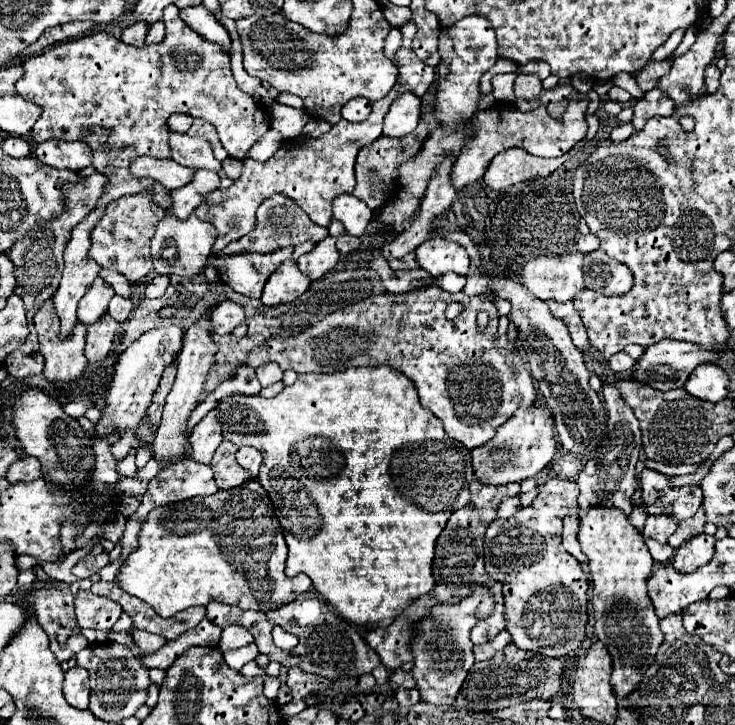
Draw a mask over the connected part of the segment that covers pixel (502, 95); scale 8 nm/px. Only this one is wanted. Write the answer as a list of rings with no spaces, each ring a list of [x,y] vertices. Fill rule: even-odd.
[[[506,73],[506,75],[494,75],[492,77],[492,87],[494,87],[494,97],[500,103],[516,103],[512,83],[516,79],[516,73]]]

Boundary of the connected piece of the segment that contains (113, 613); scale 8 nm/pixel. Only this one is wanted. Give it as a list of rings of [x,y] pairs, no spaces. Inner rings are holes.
[[[84,589],[74,595],[74,607],[80,627],[94,627],[102,631],[110,631],[122,615],[122,607],[116,601]]]

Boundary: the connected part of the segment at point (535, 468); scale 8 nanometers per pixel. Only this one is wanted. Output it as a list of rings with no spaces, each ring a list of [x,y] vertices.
[[[530,407],[518,409],[502,427],[500,433],[490,439],[490,443],[472,449],[472,467],[478,481],[486,485],[508,485],[514,481],[524,481],[542,471],[554,457],[556,439],[554,439],[554,421],[548,409]]]

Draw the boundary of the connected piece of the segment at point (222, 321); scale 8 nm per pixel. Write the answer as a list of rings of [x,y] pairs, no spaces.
[[[222,301],[214,311],[212,311],[212,331],[216,335],[228,335],[232,329],[240,323],[246,321],[244,307],[234,303],[234,301]]]

